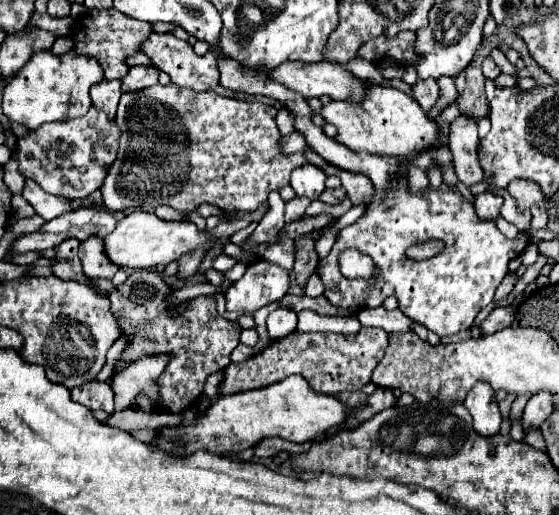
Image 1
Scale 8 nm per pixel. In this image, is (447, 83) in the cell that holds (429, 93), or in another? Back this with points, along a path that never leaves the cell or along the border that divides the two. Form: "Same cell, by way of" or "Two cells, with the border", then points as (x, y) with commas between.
Two cells, with the border (426, 113), (433, 109), (434, 104), (440, 98), (440, 86), (437, 81)

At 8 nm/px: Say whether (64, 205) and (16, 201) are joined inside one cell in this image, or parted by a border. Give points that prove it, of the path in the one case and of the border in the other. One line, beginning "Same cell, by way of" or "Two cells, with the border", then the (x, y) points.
Two cells, with the border (22, 194), (22, 196), (24, 196), (24, 198), (26, 198), (26, 200), (32, 205), (32, 208), (36, 210), (36, 214)

